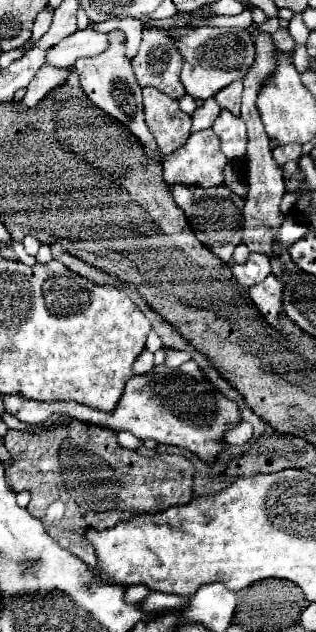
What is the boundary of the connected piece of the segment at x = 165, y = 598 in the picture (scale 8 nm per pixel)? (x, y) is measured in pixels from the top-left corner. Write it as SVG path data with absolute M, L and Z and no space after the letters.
M149 592L139 604L147 612L159 612L159 610L167 610L167 608L183 608L183 606L187 606L187 602L189 602L189 598L169 596L169 594L159 594L159 592Z

